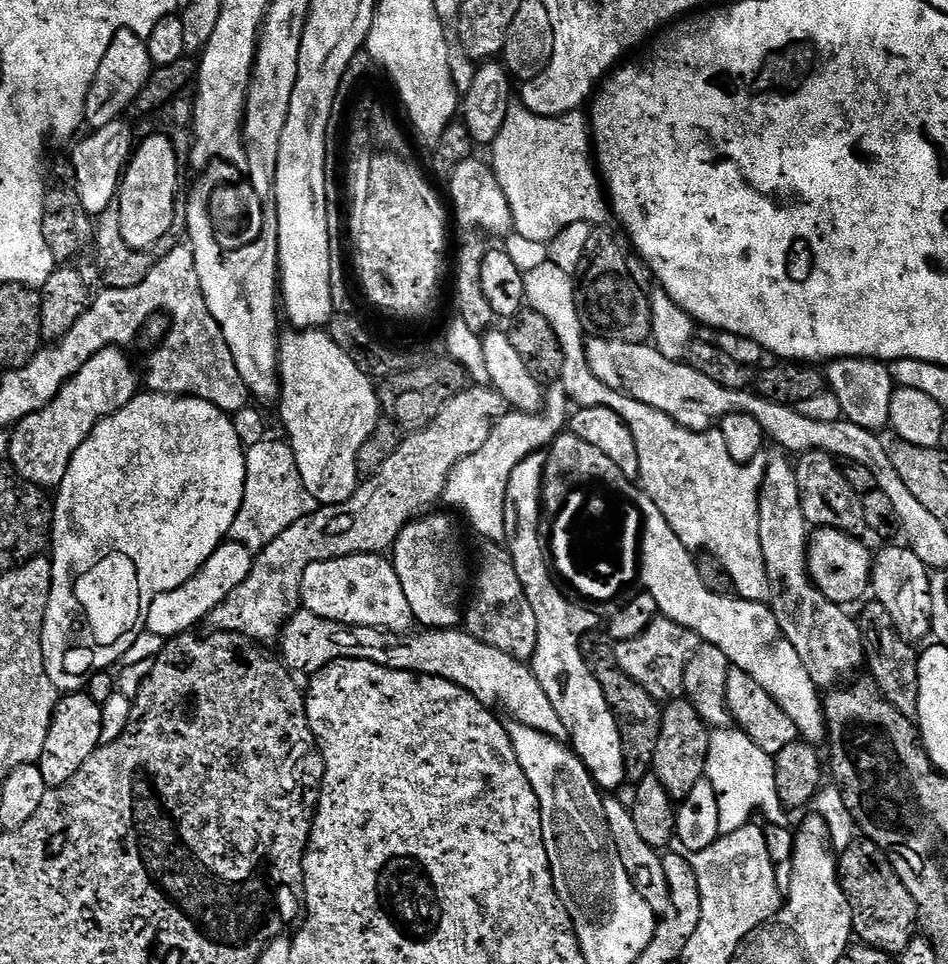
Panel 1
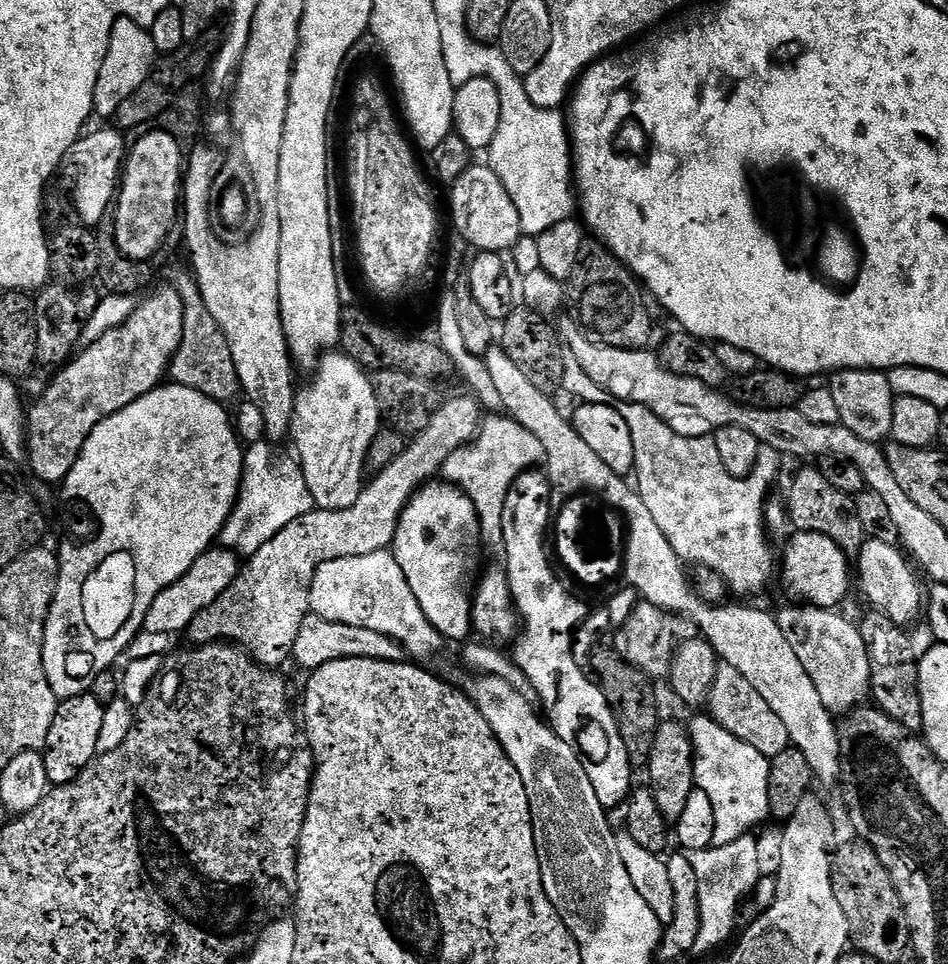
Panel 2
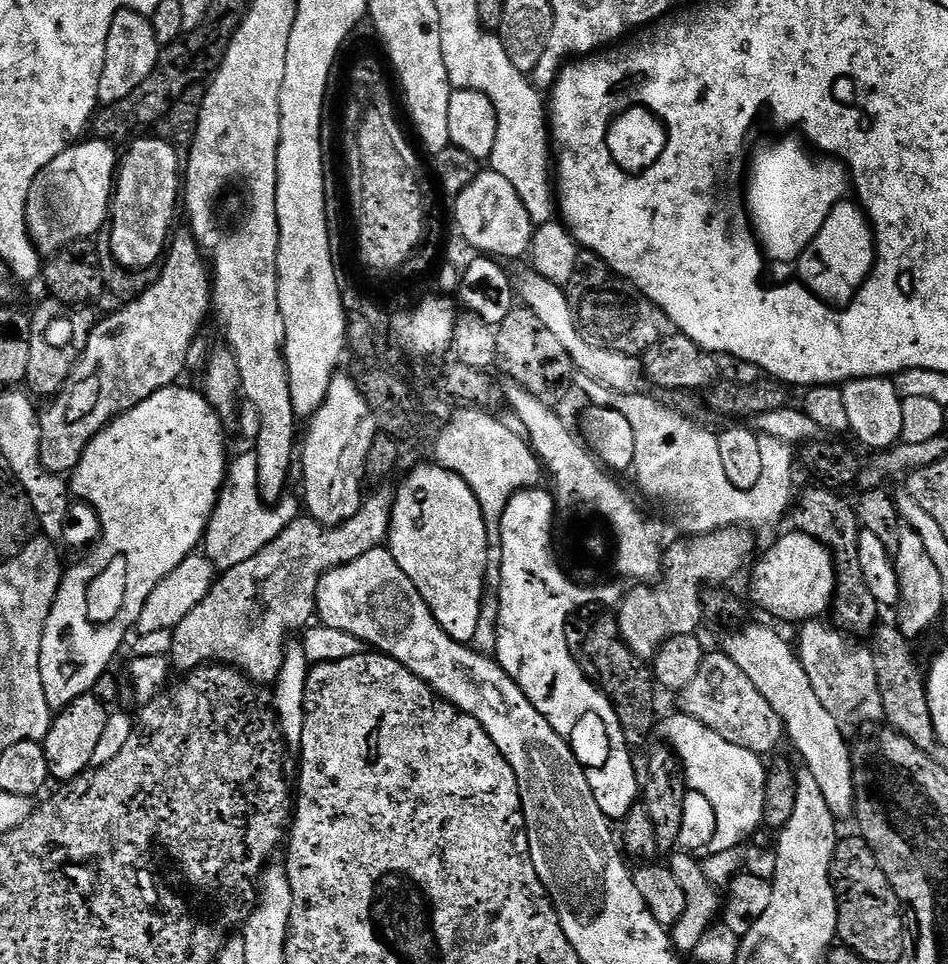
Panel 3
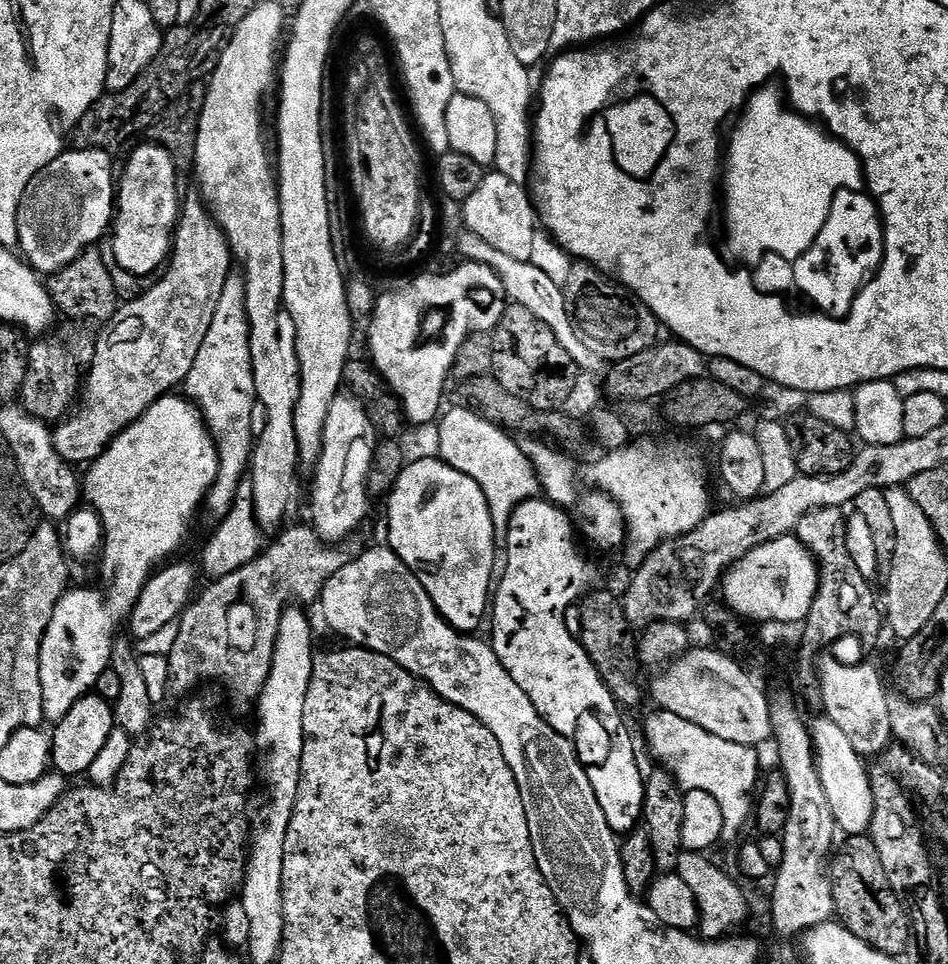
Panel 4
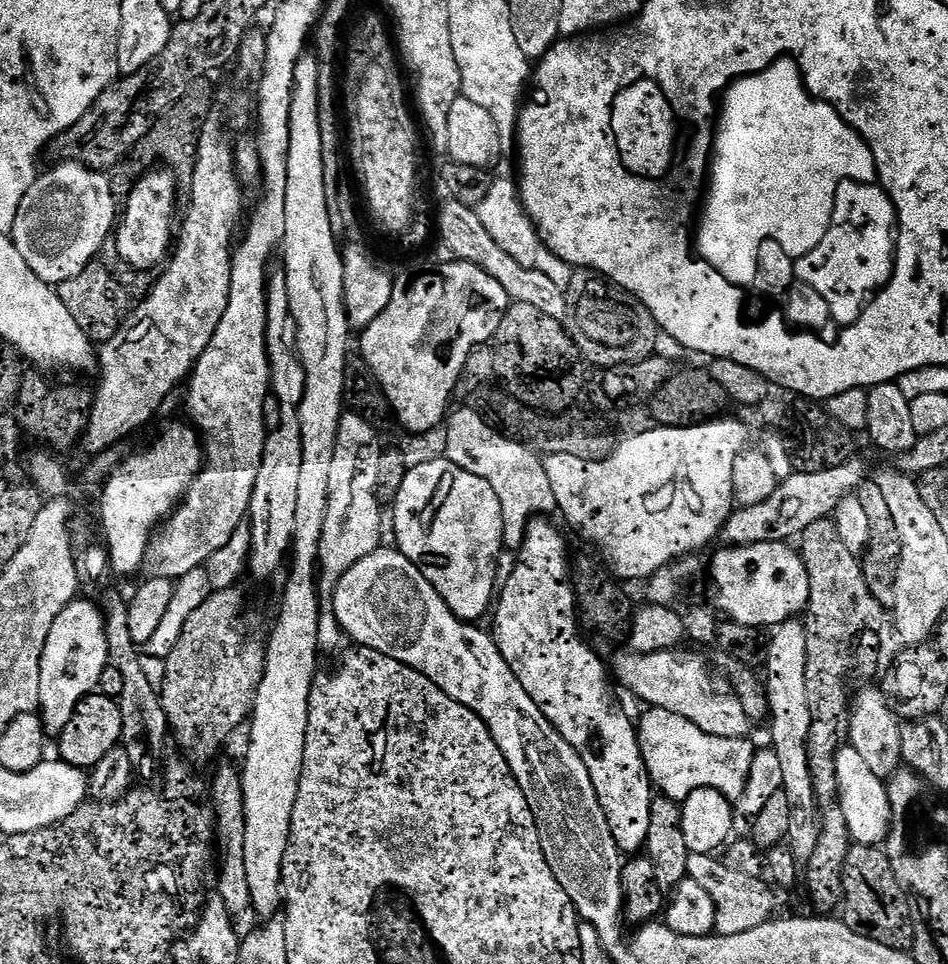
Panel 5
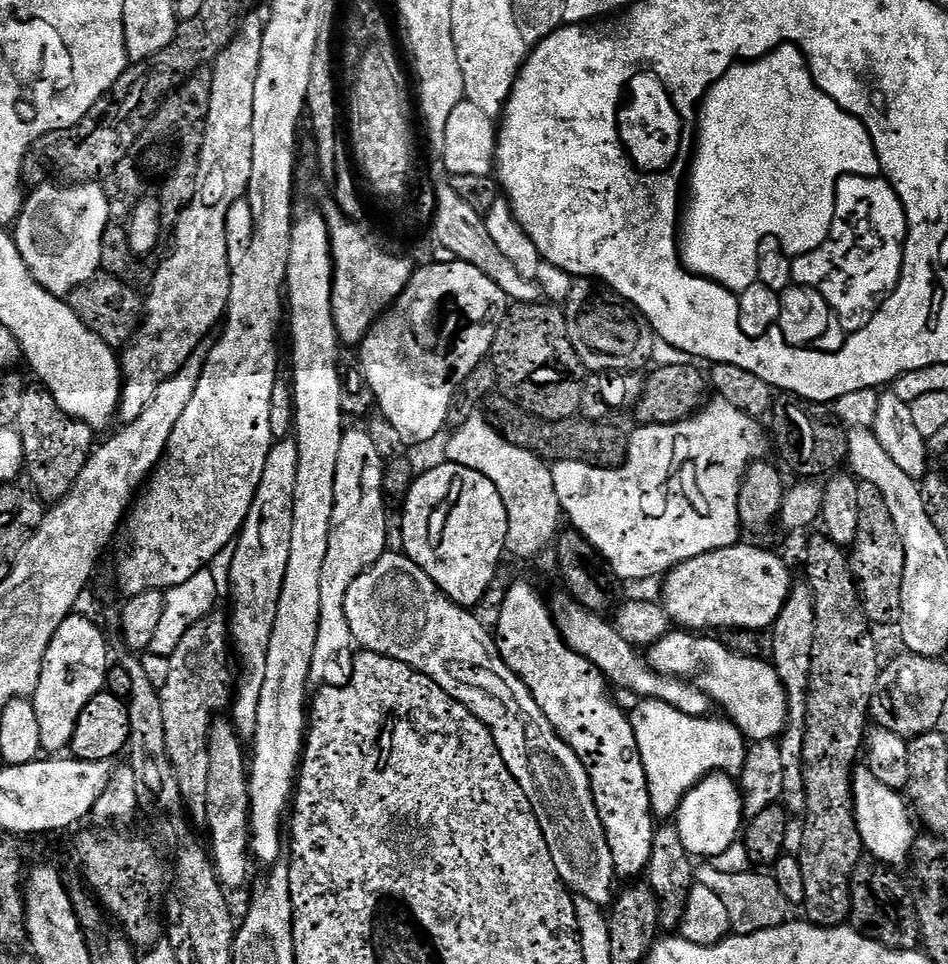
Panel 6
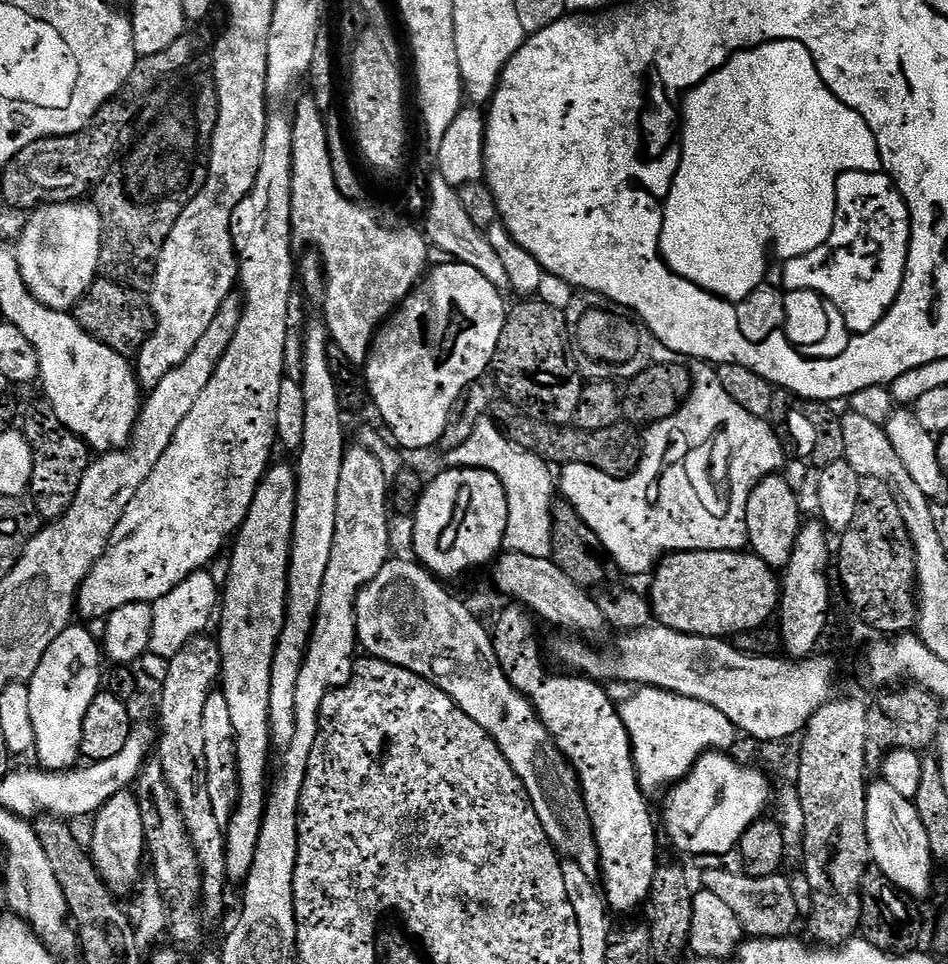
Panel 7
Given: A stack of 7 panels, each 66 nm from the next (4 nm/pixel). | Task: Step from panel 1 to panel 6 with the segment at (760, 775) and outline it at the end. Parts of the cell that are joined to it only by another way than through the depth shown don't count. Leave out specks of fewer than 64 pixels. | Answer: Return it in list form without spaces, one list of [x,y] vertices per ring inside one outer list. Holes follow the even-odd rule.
[[[644,698],[637,704],[640,705],[630,712],[630,719],[638,742],[638,754],[642,754],[642,766],[646,770],[652,810],[657,817],[673,817],[687,792],[705,776],[712,773],[736,776],[741,773],[748,740],[730,720],[684,714],[661,700]],[[644,716],[664,717],[644,720]]]

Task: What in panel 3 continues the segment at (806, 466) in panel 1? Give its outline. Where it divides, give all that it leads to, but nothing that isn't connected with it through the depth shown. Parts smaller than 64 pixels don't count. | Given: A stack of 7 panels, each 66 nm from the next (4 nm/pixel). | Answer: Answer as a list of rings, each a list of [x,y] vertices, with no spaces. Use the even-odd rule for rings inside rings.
[[[816,486],[820,488],[808,488],[804,493],[799,493],[791,513],[795,531],[806,534],[828,547],[832,554],[832,561],[836,567],[836,593],[832,595],[831,615],[836,615],[836,620],[845,633],[865,632],[871,633],[877,627],[881,605],[877,603],[870,589],[866,586],[866,580],[862,576],[861,563],[858,560],[858,538],[862,531],[862,525],[856,517],[855,507],[843,500],[839,491],[828,486]]]

